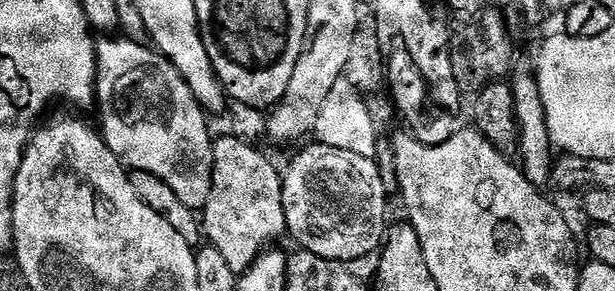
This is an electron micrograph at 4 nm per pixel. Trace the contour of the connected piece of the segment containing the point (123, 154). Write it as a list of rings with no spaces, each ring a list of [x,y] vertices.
[[[122,36],[104,37],[96,45],[95,58],[95,101],[99,110],[97,126],[105,144],[124,166],[131,170],[153,172],[153,176],[165,180],[165,184],[177,192],[181,204],[196,212],[202,211],[209,194],[213,192],[215,144],[213,133],[207,127],[208,115],[193,96],[189,84],[185,84],[181,72],[177,72],[173,63],[150,45],[142,46]]]

